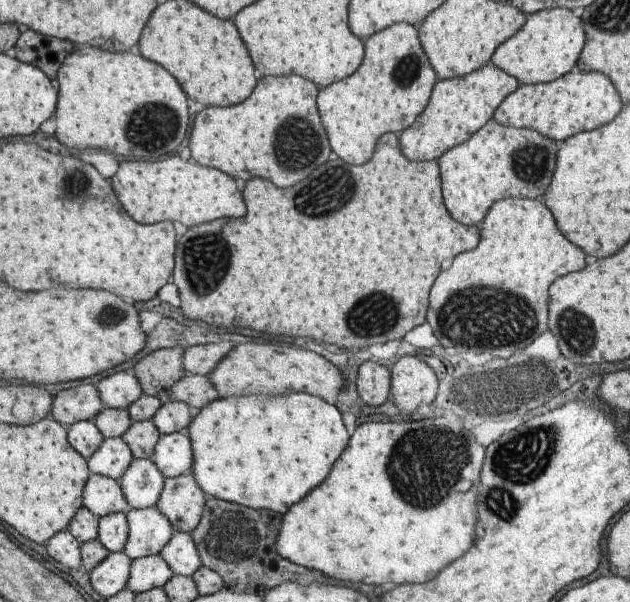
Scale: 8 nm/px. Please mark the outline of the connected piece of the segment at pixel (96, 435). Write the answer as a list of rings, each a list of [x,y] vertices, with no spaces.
[[[80,420],[67,427],[68,441],[87,459],[95,455],[105,437],[94,420]]]

